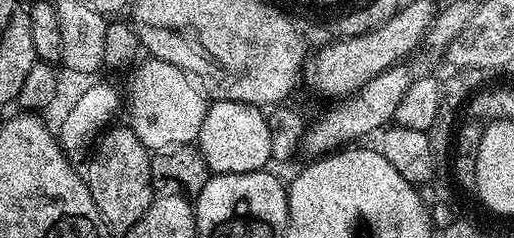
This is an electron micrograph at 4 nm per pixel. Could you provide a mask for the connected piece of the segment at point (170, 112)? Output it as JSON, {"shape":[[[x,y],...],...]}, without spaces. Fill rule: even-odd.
{"shape":[[[153,57],[148,62],[139,72],[134,82],[135,90],[130,96],[130,129],[140,136],[151,152],[197,143],[208,105],[206,94],[200,92],[195,79],[180,67]]]}

